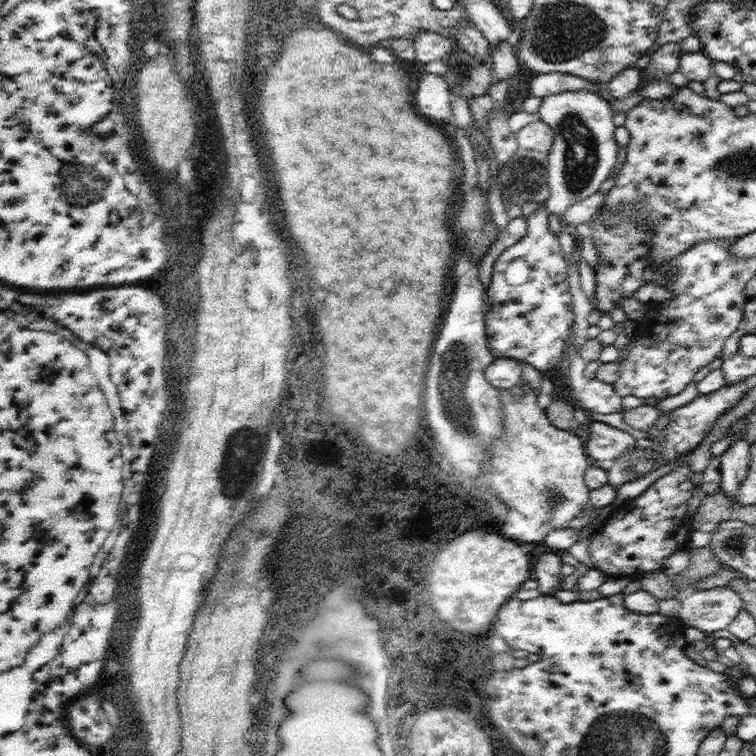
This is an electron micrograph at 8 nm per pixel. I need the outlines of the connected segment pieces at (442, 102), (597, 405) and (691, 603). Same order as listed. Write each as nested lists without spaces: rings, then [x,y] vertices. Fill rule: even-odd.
[[[427,74],[419,80],[417,90],[415,90],[415,108],[419,114],[433,118],[433,120],[441,120],[441,122],[449,122],[449,118],[453,116],[451,110],[451,84],[447,84],[447,80],[443,76],[437,74]]]
[[[571,344],[567,354],[567,368],[569,368],[569,388],[573,392],[573,400],[585,408],[585,412],[595,412],[595,414],[611,414],[611,412],[621,412],[621,402],[623,398],[613,390],[613,384],[605,384],[597,378],[583,378],[583,368],[587,366],[585,360],[579,356],[579,348]]]
[[[715,582],[715,586],[707,590],[693,590],[683,596],[677,618],[687,628],[693,626],[703,632],[725,632],[741,608],[743,602],[731,588]]]

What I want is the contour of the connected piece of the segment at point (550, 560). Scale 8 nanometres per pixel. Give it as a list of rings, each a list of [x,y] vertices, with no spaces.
[[[543,552],[537,560],[531,560],[531,578],[537,580],[541,596],[545,596],[551,588],[563,582],[561,574],[561,552]]]

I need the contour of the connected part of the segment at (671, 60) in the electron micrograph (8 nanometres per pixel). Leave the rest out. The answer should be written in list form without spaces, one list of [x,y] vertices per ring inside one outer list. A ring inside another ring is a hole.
[[[671,42],[671,44],[663,44],[661,48],[657,48],[655,54],[651,54],[647,68],[641,70],[641,84],[637,88],[637,94],[651,82],[669,82],[669,76],[673,72],[679,72],[679,56],[683,54],[683,50],[679,48],[681,42]]]

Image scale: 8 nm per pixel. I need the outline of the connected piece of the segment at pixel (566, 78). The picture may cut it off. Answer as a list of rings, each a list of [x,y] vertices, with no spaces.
[[[551,72],[551,74],[537,74],[531,80],[531,94],[537,98],[545,98],[559,92],[591,92],[599,94],[599,84],[591,82],[581,76]]]

